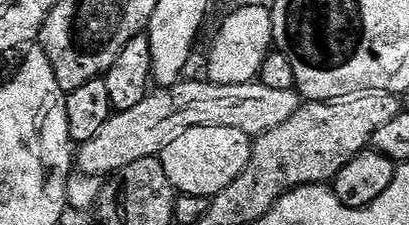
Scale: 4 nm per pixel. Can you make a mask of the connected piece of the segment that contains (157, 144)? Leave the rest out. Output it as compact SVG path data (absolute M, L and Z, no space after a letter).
M183 79L177 85L155 88L144 103L128 111L115 112L108 123L104 123L96 139L77 146L77 168L87 177L105 178L136 163L136 159L158 157L164 147L176 139L176 135L184 135L184 131L192 127L236 127L236 131L244 131L253 139L292 119L304 103L294 89L272 91L272 87L264 87L260 83L217 85L209 79L190 80Z

